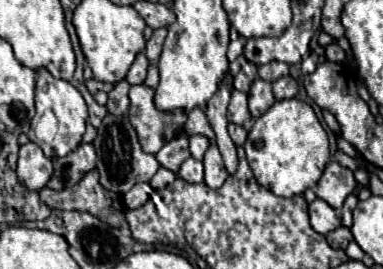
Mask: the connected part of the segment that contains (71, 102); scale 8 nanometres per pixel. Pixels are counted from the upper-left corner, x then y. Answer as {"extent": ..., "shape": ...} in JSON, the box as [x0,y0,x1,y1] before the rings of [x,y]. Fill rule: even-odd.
{"extent":[29,69,87,157],"shape":[[[39,69],[37,71],[37,87],[35,87],[35,107],[37,107],[37,115],[35,115],[33,123],[31,123],[29,139],[33,143],[37,143],[47,157],[63,157],[63,155],[67,155],[69,151],[73,151],[81,143],[81,135],[85,133],[85,125],[87,125],[87,105],[85,105],[83,95],[69,81],[53,77],[47,69]],[[45,109],[53,109],[55,115],[57,115],[57,119],[59,119],[59,133],[57,133],[57,137],[51,143],[37,141],[35,131],[33,131],[37,119],[43,115]]]}

